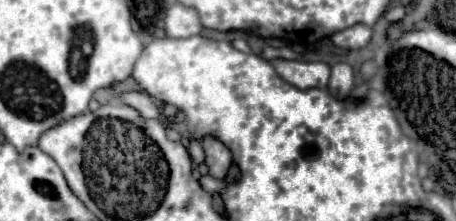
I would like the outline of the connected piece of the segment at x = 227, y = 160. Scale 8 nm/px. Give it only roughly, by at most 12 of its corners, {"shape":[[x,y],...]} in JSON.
{"shape":[[202,137],[210,175],[222,179],[232,163],[230,149]]}

